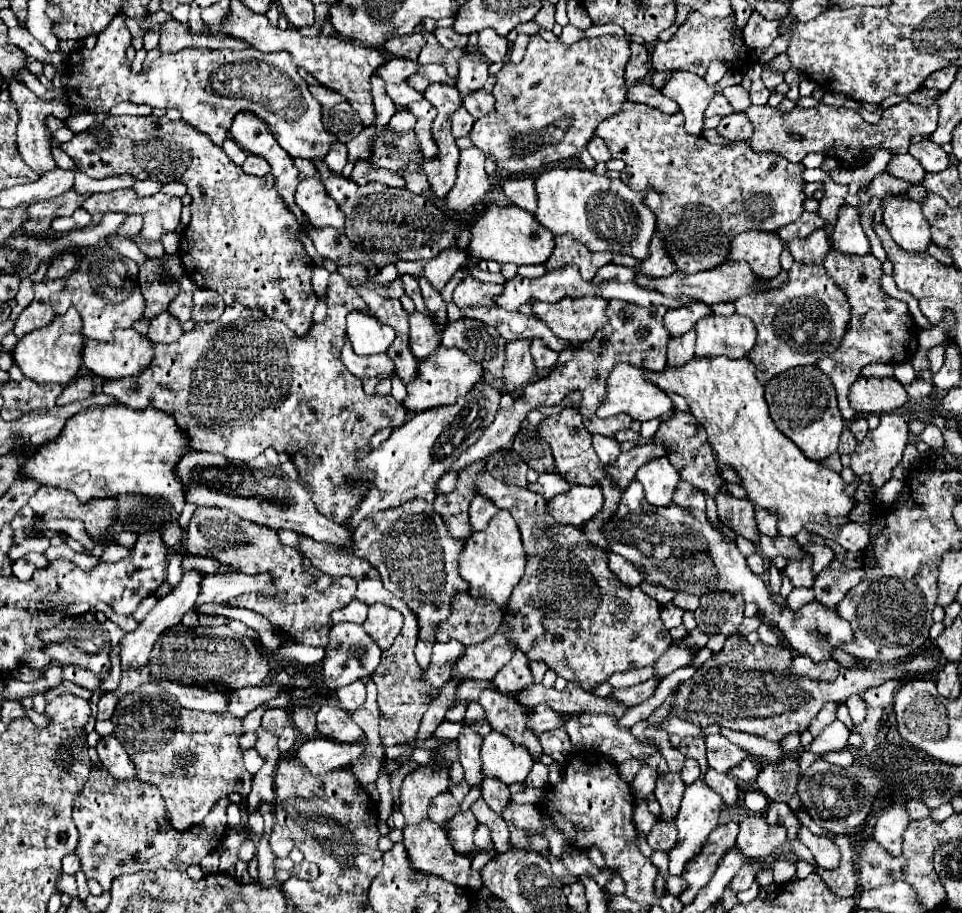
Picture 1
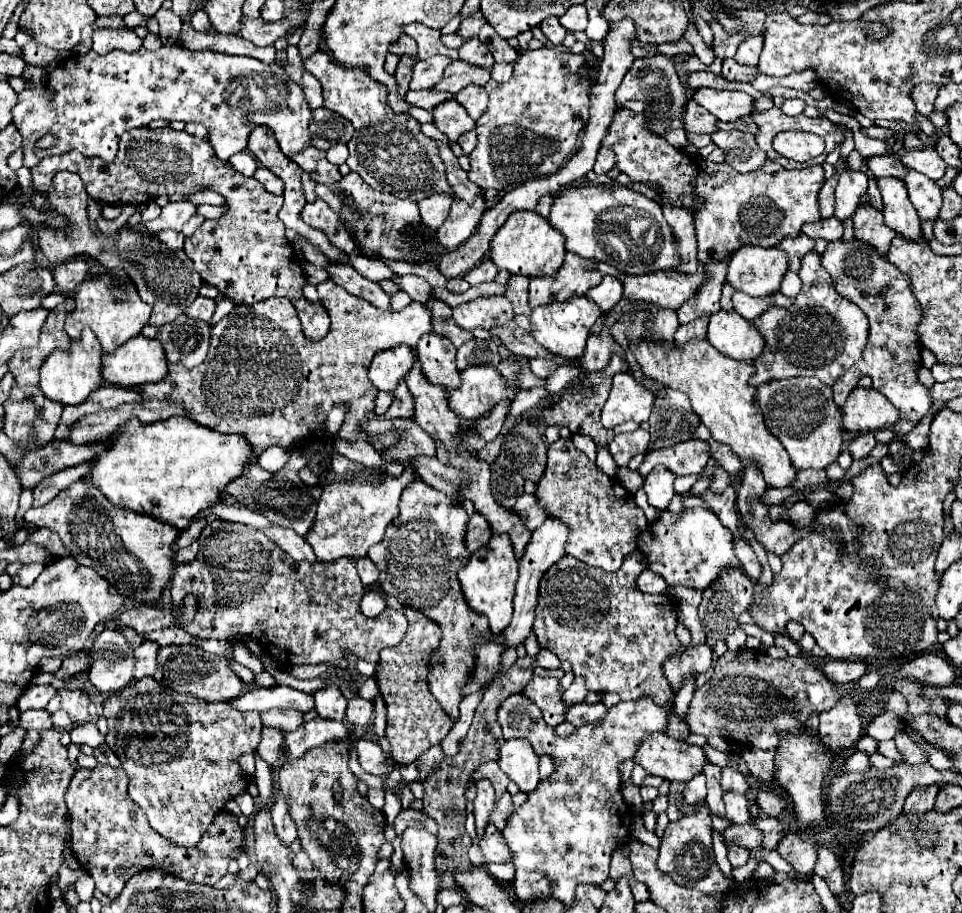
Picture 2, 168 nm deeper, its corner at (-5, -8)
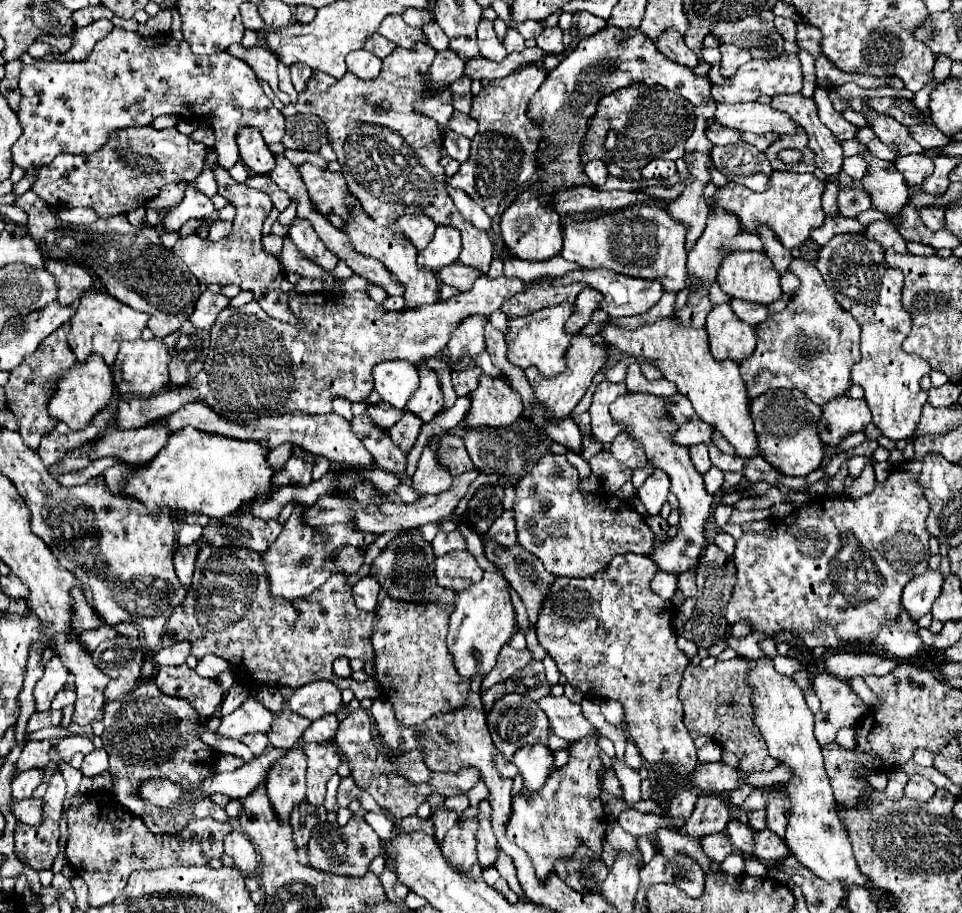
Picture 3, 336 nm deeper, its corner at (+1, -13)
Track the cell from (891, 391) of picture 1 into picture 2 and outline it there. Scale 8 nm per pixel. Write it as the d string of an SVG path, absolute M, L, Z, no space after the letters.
M856 387L842 407L842 417L844 429L856 433L886 429L900 419L898 409L874 387Z

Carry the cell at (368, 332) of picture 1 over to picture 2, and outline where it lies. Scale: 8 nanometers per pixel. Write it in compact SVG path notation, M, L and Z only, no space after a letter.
M396 345L386 351L378 351L368 365L368 379L382 391L394 391L398 381L410 371L414 363L414 351L408 345Z

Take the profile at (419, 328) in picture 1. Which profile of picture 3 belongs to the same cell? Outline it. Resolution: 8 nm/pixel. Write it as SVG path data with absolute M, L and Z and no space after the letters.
M424 362L418 364L420 372L420 388L410 396L406 408L408 412L416 414L424 424L428 424L440 410L440 384L436 384L436 376L424 368Z

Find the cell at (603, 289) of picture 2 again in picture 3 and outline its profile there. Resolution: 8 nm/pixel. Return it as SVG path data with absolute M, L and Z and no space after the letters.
M584 288L578 296L576 296L576 302L574 302L574 312L572 316L566 320L566 326L564 330L568 334L578 334L588 322L590 322L590 316L594 310L598 310L598 304L600 304L600 296L594 288Z

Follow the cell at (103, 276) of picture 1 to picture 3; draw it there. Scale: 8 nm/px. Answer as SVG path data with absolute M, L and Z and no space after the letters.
M88 292L82 296L80 306L76 310L76 316L72 316L72 320L70 320L72 330L68 334L68 344L70 344L72 352L76 354L78 362L86 362L86 358L90 354L98 354L104 358L104 362L108 366L112 366L116 362L120 342L138 340L142 330L146 328L146 322L148 322L148 314L138 312L138 310L134 310L122 302L116 302L110 294Z

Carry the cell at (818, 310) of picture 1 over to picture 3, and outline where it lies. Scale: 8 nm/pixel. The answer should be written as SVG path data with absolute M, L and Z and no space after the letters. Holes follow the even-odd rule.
M794 258L790 264L790 270L800 278L802 286L792 296L786 310L772 314L766 320L766 324L758 324L758 328L756 328L758 348L754 350L754 356L750 356L748 360L744 360L740 364L740 372L742 372L742 378L744 378L750 398L758 398L766 390L786 388L786 390L800 390L816 406L824 406L828 400L832 400L836 396L844 396L848 392L848 388L852 386L850 368L860 360L860 324L856 324L856 320L852 318L850 312L844 312L844 308L840 308L836 304L832 292L826 288L820 272L814 266L806 264L800 258ZM798 338L802 340L802 346L790 348L790 342L796 342Z

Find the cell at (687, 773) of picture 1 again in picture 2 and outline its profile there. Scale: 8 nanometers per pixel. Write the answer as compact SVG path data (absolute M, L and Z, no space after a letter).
M694 775L686 785L684 801L694 805L694 803L704 801L704 799L706 799L706 777L704 775Z

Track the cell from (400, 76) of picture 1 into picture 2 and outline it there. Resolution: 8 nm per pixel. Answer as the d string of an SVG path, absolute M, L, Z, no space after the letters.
M436 55L426 61L418 61L412 67L410 89L428 89L428 87L436 85L442 79L442 73L448 65L450 65L450 59L446 59L442 55Z

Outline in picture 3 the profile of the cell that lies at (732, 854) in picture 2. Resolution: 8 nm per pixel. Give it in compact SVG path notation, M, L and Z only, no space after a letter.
M722 832L720 834L710 834L710 836L702 836L700 846L702 846L704 854L708 858L712 858L714 862L722 862L734 850L730 840L728 840L728 836L722 834Z

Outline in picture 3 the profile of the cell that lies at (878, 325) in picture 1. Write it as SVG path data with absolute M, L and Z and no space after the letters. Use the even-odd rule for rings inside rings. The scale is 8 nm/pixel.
M840 234L834 236L826 246L820 248L820 260L816 264L816 268L820 270L826 286L834 288L834 296L836 302L848 310L858 324L862 326L862 360L852 368L852 382L860 384L866 390L866 402L870 406L870 412L874 414L874 424L876 428L890 440L902 440L902 438L910 438L912 436L912 428L916 428L916 420L920 420L922 414L922 406L926 402L926 392L920 388L920 378L924 374L930 374L928 364L920 358L920 356L908 356L900 344L904 342L904 338L910 332L912 326L912 318L908 316L908 312L904 312L902 304L900 304L900 296L902 296L902 272L888 266L884 260L884 250L880 244L868 240L864 234ZM862 292L878 292L876 300L864 302L860 296L864 296Z

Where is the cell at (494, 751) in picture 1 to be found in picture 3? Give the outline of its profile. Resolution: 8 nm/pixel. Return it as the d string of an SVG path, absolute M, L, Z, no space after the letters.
M544 744L522 746L514 754L512 762L518 766L518 772L524 776L524 788L528 790L540 790L546 778L554 770L554 754Z

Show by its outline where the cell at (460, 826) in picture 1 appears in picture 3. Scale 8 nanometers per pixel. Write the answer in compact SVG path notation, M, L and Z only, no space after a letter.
M500 852L494 866L496 866L496 870L500 872L500 876L508 882L510 890L514 890L518 896L522 896L522 886L520 886L518 878L516 878L516 868L514 868L514 864L512 864L512 858L508 858L504 852Z

